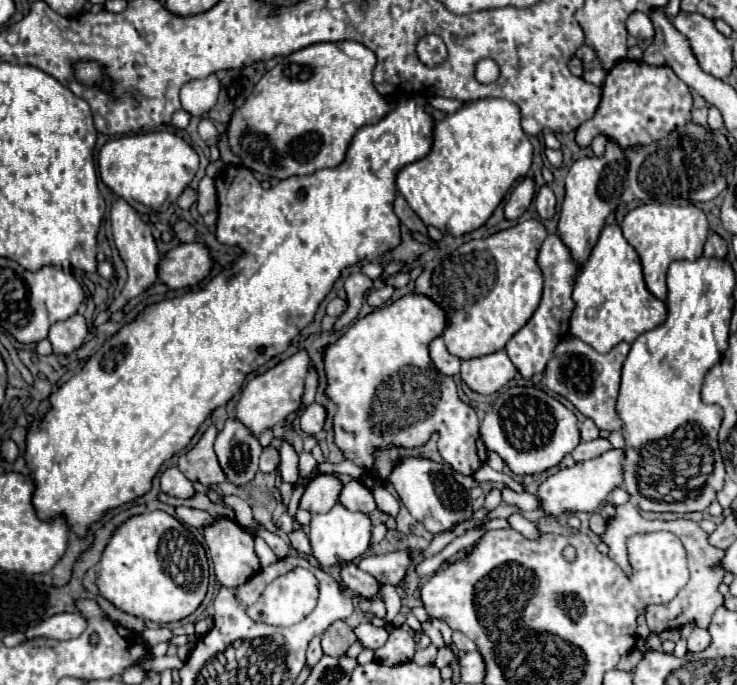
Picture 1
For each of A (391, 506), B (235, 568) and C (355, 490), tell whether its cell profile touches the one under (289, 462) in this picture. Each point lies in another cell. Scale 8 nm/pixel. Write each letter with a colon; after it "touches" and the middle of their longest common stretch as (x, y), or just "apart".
A: apart
B: apart
C: apart

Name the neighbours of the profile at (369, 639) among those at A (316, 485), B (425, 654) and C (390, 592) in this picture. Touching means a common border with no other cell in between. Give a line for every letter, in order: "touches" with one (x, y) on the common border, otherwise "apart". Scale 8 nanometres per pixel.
A: apart
B: apart
C: touches (378, 626)

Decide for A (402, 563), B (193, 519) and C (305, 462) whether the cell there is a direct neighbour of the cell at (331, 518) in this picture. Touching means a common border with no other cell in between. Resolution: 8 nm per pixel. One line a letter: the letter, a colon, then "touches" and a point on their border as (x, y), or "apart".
A: touches (361, 555)
B: apart
C: apart

